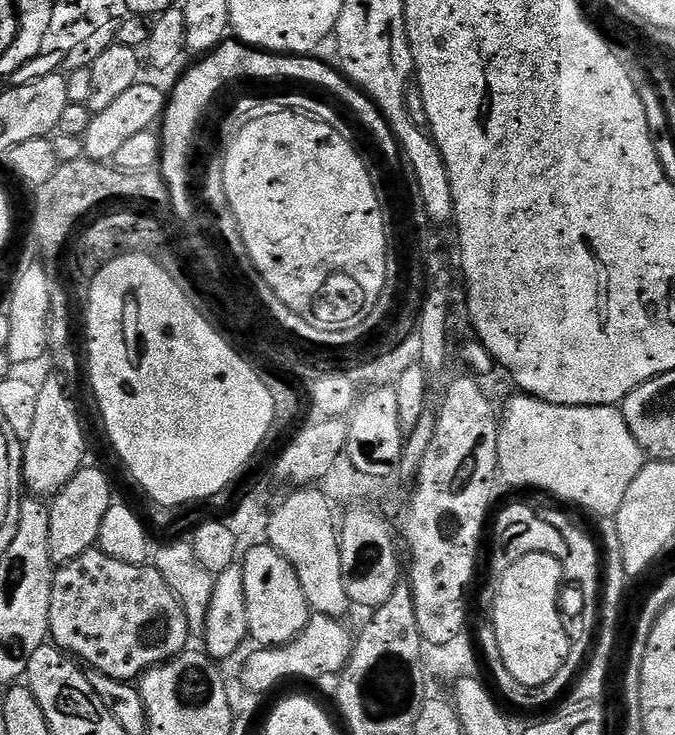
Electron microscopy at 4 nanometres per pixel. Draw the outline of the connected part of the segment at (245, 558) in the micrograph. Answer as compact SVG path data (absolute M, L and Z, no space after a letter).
M266 543L243 553L240 569L242 586L246 586L249 637L256 639L260 646L279 646L295 640L308 625L310 609L306 594L302 594L302 582L298 582L298 574L294 574L294 566L282 558L279 550Z

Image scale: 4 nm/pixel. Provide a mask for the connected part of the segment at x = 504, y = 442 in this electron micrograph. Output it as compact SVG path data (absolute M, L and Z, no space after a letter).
M516 394L502 408L499 421L498 476L516 488L545 488L560 500L581 504L588 512L615 517L630 482L638 478L646 457L640 451L619 407L554 406Z

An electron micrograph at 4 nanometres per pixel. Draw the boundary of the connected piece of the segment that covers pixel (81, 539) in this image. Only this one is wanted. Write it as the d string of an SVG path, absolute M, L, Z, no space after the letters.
M84 466L76 472L63 489L50 500L50 550L57 565L78 558L86 550L97 547L102 530L102 518L114 502L112 484L100 468Z

